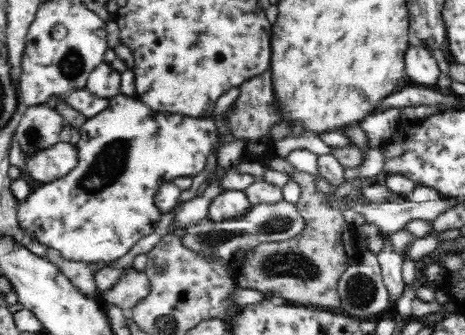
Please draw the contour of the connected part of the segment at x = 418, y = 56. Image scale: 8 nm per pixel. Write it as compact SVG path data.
M413 41L409 45L409 50L405 56L405 73L412 85L434 88L440 78L440 70L432 54L422 45Z

